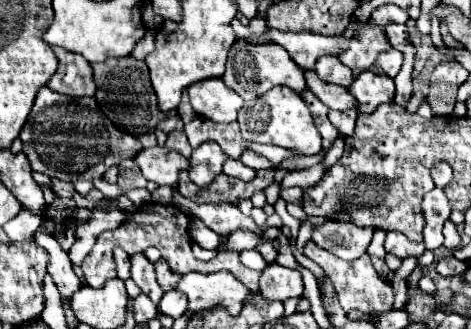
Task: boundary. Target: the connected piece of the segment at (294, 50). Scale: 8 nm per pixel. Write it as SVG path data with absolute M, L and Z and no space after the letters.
M351 22L345 32L338 36L322 36L322 34L312 34L312 32L278 32L278 30L268 30L268 40L274 44L280 44L282 48L288 50L292 60L302 68L302 70L312 70L316 60L324 54L330 56L340 56L344 50L348 49L348 41L358 30L358 22Z

